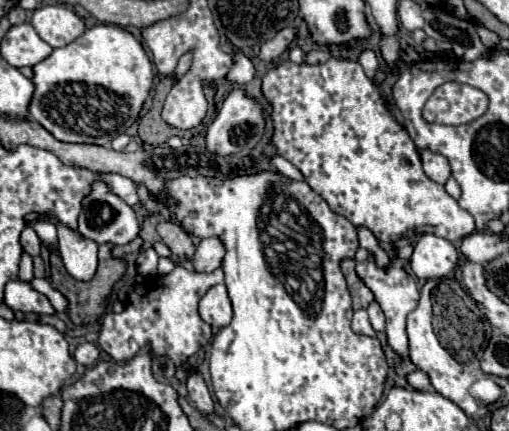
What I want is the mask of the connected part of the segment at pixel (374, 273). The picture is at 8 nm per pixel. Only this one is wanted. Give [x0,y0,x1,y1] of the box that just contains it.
[355,245,419,359]

